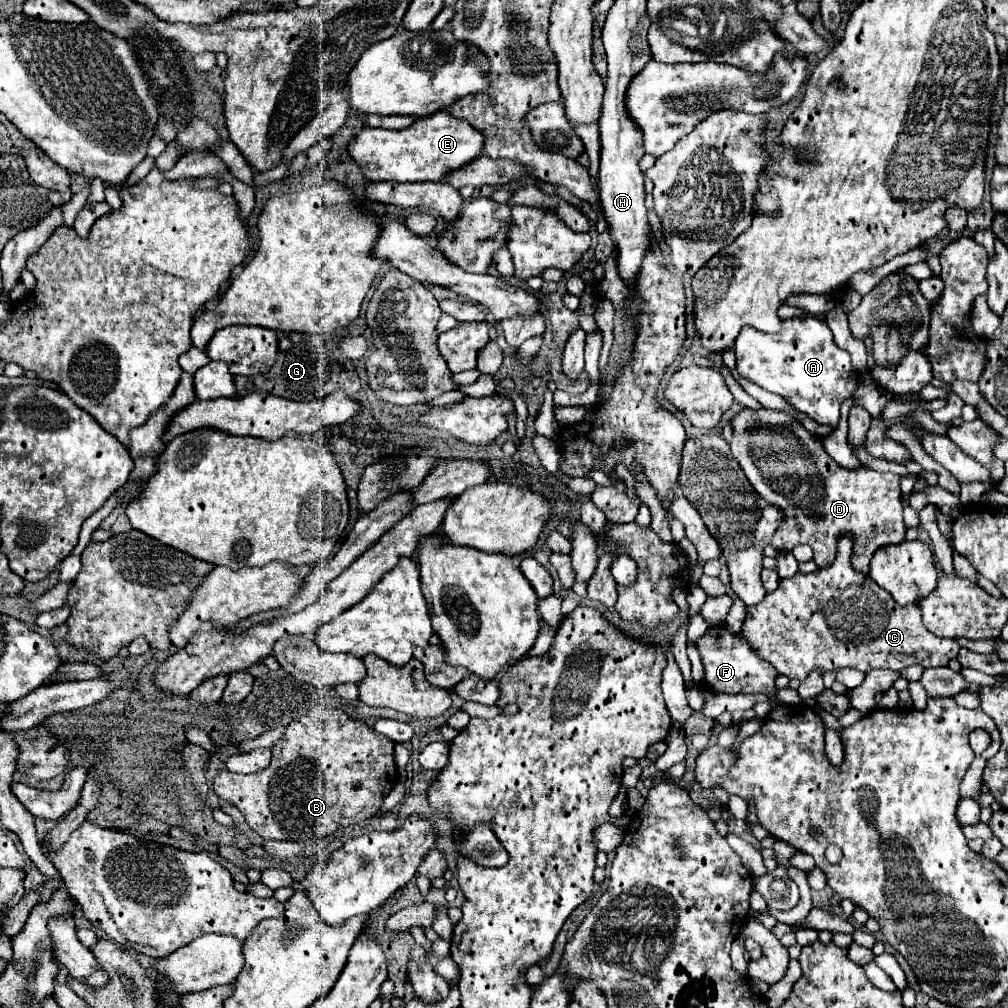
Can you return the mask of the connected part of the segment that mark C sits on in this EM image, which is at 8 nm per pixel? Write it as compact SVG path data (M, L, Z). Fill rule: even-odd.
M844 533L838 537L836 561L826 569L816 569L812 573L796 573L790 579L780 579L778 589L766 593L766 597L748 607L742 637L750 649L754 649L762 659L770 661L778 673L788 679L806 679L812 671L828 673L842 667L854 667L858 671L872 669L892 669L900 671L908 665L922 667L946 667L950 659L956 659L960 645L954 639L942 639L930 633L922 625L922 613L918 605L896 605L888 591L880 589L868 575L852 569L852 535Z

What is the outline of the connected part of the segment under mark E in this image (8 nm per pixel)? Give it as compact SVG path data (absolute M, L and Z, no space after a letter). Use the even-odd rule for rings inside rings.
M446 111L434 113L434 117L418 117L410 127L400 131L362 127L354 139L346 145L348 155L360 167L368 181L442 181L442 177L454 169L460 169L468 161L480 155L484 137L472 129L468 121L450 117Z

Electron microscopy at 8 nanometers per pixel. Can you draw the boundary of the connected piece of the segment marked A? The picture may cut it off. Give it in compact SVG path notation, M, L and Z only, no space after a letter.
M806 315L806 319L800 319L800 317L786 319L782 333L776 333L776 335L756 331L754 327L742 327L742 331L736 339L736 345L734 345L734 353L736 353L736 369L742 377L746 377L746 379L758 383L760 387L784 397L794 409L806 413L816 423L836 427L838 419L840 419L840 405L846 399L850 399L858 387L860 375L852 367L848 351L842 351L834 343L832 331L828 329L828 325L812 315Z

